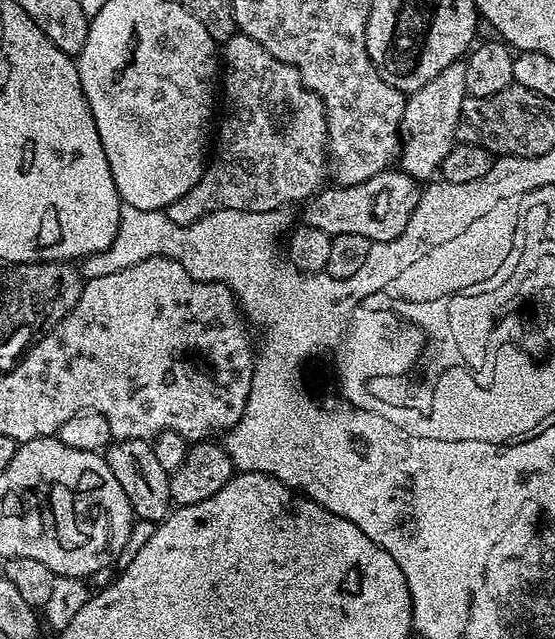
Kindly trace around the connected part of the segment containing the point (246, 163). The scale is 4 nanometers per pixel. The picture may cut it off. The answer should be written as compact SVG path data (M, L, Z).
M232 36L223 44L223 100L224 96L229 103L229 117L222 124L220 121L215 151L206 163L205 173L195 186L191 186L191 190L187 190L187 194L183 194L183 198L163 209L171 222L184 228L219 210L266 212L297 203L300 205L308 201L327 180L329 135L325 107L287 62L279 62L275 54L267 54L267 50L263 50L263 46L250 36Z

